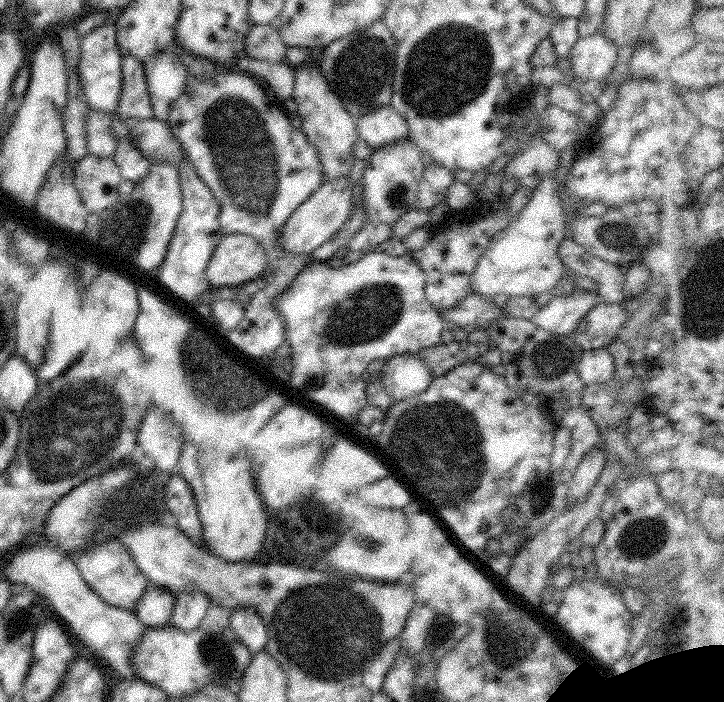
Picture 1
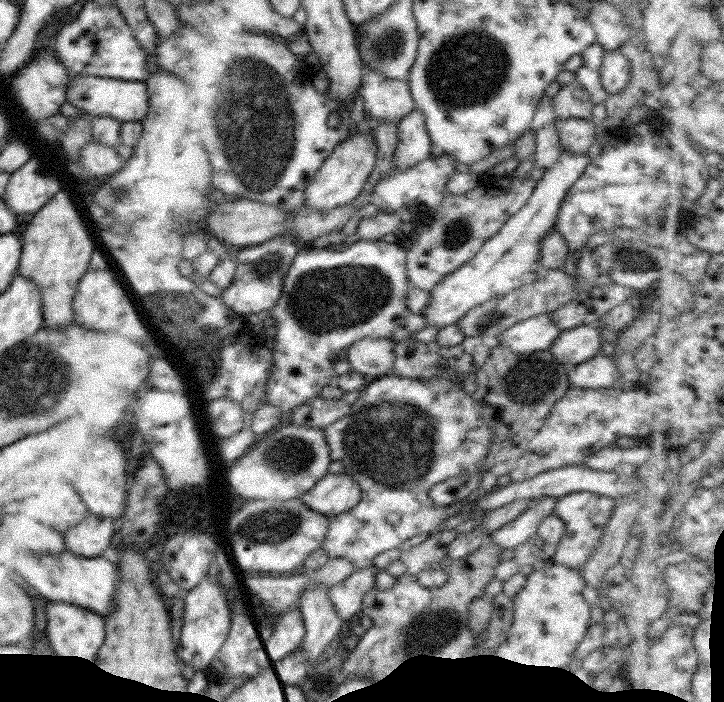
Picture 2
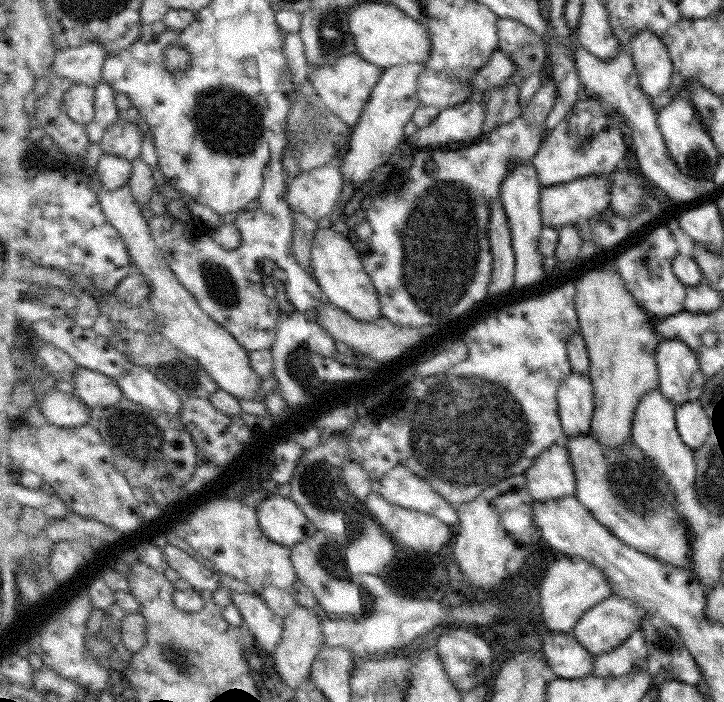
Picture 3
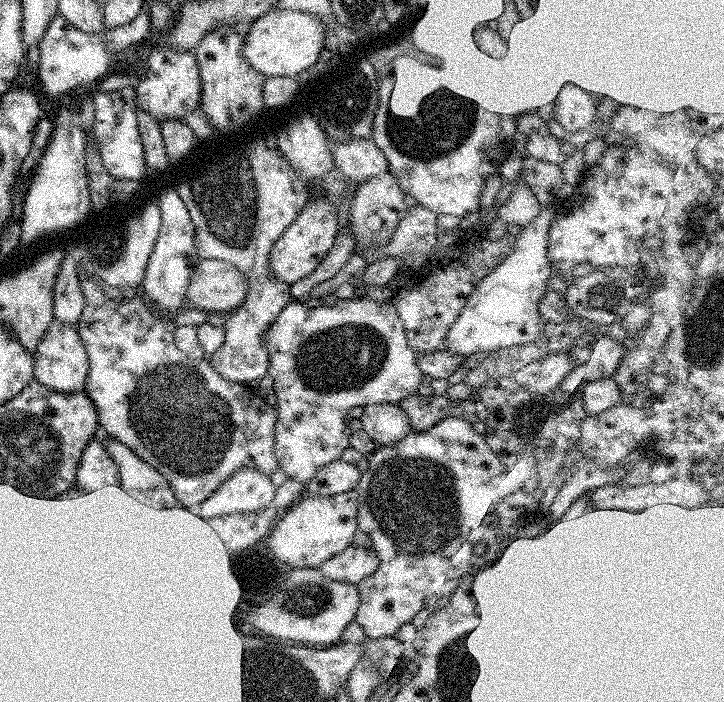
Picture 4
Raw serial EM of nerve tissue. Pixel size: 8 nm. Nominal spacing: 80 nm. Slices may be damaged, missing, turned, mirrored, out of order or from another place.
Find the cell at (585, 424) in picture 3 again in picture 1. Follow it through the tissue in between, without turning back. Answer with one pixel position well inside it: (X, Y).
(110, 307)

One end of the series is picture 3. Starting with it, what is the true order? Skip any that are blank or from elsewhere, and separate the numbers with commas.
3, 2, 4, 1

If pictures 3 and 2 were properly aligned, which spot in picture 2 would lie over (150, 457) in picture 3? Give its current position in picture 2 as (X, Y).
(514, 403)

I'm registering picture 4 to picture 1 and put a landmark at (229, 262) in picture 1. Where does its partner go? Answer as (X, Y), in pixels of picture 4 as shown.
(207, 288)

